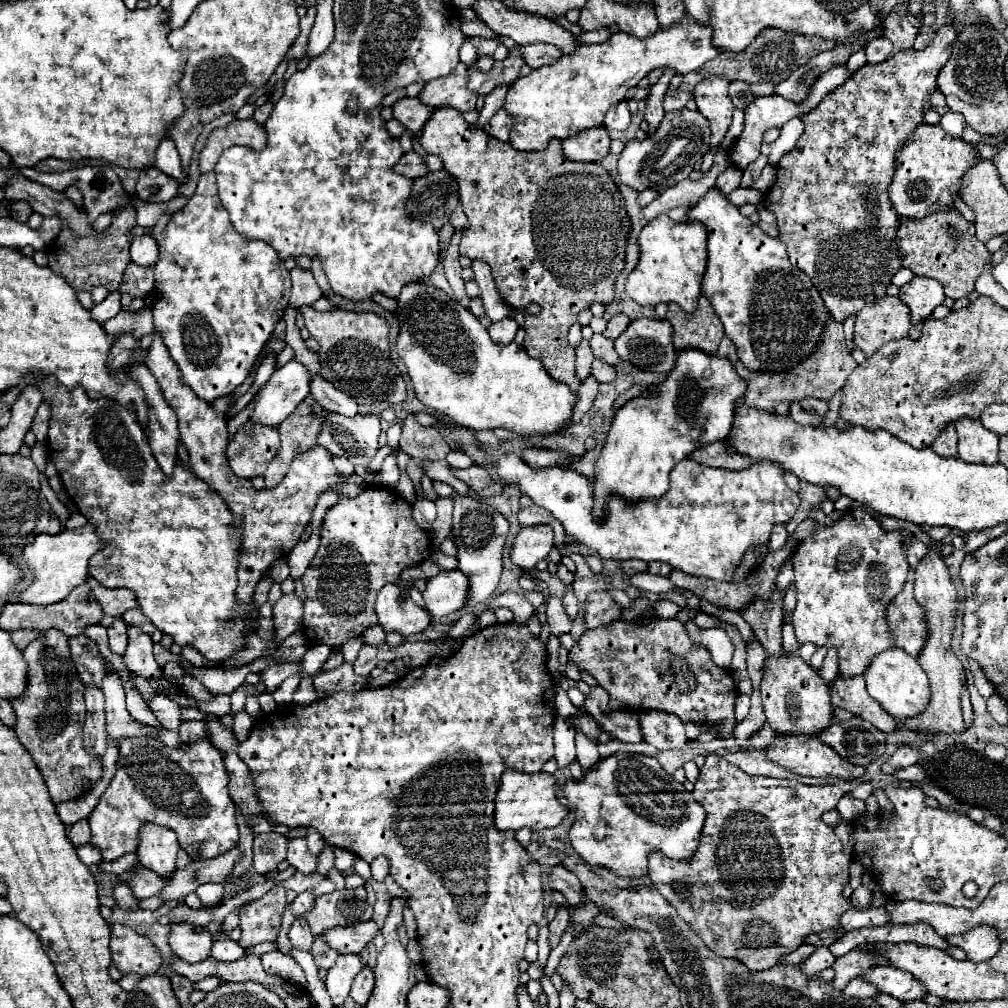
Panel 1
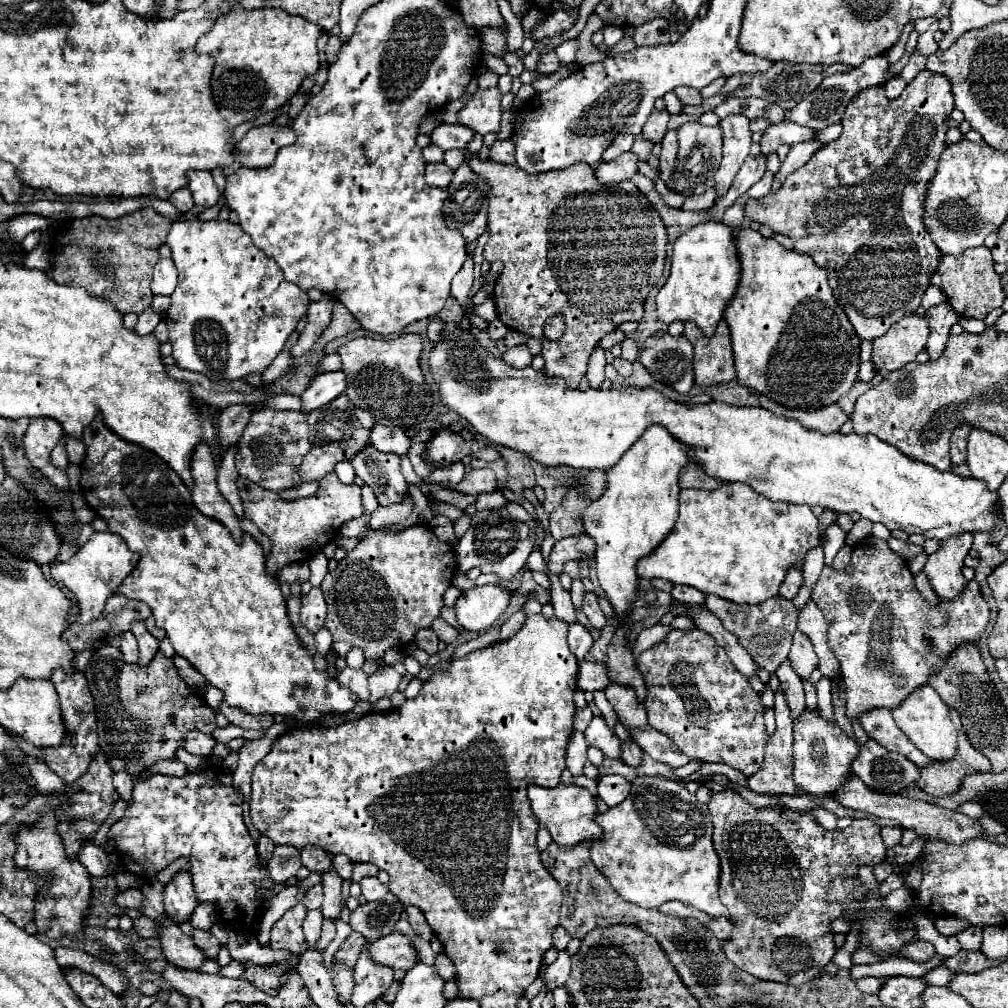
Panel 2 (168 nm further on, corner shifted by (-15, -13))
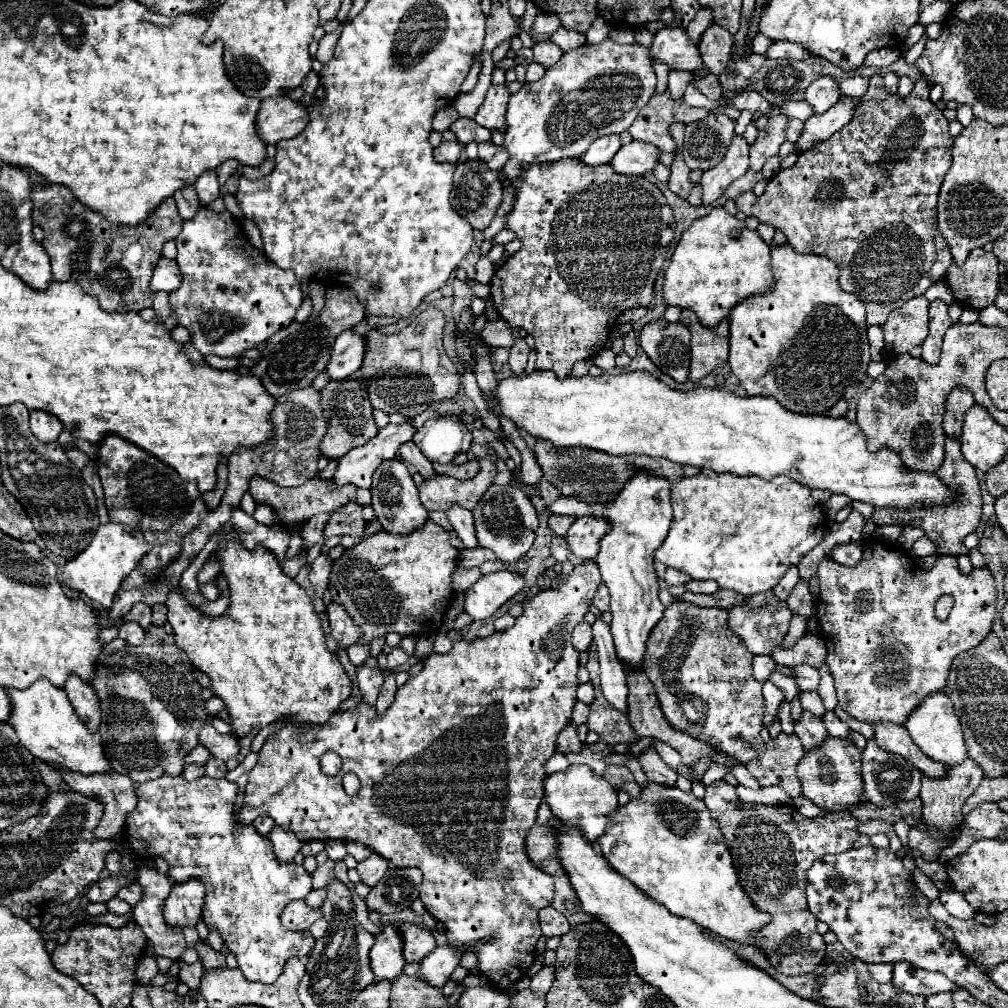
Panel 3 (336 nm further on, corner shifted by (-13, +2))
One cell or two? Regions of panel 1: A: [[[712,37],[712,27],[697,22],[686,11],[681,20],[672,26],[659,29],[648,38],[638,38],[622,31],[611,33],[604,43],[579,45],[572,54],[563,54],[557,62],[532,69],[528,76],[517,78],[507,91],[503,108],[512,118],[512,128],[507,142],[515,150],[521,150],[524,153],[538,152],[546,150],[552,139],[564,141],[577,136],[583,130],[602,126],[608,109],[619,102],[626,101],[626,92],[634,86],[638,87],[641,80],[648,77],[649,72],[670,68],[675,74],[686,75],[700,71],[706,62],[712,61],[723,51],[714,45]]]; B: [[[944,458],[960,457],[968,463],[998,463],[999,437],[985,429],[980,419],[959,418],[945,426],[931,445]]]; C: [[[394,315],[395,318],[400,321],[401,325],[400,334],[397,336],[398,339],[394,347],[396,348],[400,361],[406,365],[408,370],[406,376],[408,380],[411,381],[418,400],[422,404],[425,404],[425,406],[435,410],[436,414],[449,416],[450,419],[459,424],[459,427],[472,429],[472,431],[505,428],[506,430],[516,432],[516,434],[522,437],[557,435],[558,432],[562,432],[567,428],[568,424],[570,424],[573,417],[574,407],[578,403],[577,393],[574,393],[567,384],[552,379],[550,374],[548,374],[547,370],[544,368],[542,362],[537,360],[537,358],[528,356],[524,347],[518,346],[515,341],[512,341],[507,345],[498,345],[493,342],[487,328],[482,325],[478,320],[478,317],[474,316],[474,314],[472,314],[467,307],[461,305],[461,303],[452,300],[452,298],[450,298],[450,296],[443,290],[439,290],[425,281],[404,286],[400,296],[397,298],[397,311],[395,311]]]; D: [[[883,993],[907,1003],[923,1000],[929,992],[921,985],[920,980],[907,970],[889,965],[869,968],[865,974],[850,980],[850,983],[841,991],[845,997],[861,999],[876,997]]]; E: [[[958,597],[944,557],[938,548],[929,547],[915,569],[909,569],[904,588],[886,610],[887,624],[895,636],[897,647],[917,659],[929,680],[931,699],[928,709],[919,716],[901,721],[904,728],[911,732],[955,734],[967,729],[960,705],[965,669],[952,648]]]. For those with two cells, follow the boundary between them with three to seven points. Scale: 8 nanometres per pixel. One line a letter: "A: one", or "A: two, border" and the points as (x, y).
A: one
B: two, border (955, 423), (956, 440), (957, 456)
C: one
D: two, border (863, 975), (867, 981), (883, 992)
E: two, border (914, 570), (913, 596), (924, 611), (924, 624), (928, 630), (918, 658)

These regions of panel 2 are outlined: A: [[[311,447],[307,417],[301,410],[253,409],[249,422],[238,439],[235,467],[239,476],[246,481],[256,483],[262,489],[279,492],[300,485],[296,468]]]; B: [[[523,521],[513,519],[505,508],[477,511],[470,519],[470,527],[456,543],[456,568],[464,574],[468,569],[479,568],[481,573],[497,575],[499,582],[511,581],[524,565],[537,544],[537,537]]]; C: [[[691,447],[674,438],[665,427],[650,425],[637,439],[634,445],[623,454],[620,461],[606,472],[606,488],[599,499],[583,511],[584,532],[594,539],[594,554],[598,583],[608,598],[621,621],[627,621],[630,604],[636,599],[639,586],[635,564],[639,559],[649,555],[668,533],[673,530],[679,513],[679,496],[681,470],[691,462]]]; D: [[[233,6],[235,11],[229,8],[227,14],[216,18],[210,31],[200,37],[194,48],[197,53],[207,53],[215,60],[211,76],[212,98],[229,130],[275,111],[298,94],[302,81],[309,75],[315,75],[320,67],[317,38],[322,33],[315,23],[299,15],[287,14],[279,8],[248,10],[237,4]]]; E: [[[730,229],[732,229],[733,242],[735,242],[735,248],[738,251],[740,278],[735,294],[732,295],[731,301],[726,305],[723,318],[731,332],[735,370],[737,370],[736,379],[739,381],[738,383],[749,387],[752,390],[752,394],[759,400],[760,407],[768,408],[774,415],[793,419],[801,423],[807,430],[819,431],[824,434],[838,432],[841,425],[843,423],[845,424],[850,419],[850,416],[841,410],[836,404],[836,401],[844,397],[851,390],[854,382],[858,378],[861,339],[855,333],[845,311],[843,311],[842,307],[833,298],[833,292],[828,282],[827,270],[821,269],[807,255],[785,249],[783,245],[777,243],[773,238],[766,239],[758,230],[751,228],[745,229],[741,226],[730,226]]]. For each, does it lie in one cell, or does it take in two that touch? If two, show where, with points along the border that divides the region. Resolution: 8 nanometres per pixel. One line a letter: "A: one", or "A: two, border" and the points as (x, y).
A: one
B: one
C: one
D: one
E: two, border (752, 392), (762, 392), (776, 402), (794, 408), (814, 409), (826, 404), (835, 404)

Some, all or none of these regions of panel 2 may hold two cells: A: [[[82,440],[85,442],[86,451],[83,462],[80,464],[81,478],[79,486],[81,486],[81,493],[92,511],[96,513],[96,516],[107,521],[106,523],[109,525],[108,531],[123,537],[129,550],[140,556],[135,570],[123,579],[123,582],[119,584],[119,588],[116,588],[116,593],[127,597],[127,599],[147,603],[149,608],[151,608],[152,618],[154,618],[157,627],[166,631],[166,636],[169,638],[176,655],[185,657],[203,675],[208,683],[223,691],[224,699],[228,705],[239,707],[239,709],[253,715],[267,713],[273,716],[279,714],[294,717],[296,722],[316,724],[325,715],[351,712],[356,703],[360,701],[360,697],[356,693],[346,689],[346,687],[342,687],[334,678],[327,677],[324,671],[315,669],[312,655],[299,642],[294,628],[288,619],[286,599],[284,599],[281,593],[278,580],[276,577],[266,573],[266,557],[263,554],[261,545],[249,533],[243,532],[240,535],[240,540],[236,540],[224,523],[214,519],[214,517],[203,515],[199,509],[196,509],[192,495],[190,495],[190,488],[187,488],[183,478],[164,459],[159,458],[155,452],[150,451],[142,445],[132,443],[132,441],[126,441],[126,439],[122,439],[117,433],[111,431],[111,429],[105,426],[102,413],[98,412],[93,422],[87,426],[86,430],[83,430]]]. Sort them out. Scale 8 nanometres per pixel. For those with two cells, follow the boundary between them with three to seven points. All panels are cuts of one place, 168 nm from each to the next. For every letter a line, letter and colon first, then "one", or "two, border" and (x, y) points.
A: one

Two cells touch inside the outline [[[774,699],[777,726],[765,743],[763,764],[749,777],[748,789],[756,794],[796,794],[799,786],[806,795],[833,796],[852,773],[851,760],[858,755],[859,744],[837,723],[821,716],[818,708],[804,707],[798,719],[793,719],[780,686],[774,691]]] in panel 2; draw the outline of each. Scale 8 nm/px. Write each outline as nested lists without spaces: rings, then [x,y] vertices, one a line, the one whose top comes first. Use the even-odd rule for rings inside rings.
[[[779,686],[774,691],[774,707],[776,727],[775,732],[769,735],[765,743],[763,764],[753,775],[749,777],[748,789],[756,794],[796,794],[796,783],[793,779],[794,758],[793,758],[793,721],[792,713],[786,701],[783,689]]]
[[[804,707],[793,724],[793,779],[804,794],[821,798],[833,796],[851,772],[851,760],[858,755],[859,744],[849,737],[837,723],[819,714],[818,708]]]

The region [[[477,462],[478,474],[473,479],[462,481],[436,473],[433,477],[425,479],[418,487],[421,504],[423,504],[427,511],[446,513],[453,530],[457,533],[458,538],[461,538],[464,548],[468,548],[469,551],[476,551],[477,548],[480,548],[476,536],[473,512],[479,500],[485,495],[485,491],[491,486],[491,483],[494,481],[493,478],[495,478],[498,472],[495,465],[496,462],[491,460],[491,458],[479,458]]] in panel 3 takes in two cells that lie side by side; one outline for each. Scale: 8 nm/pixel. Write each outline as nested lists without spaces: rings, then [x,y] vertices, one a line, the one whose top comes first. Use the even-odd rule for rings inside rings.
[[[479,458],[477,462],[478,474],[473,479],[462,481],[437,473],[425,479],[418,487],[425,509],[447,513],[451,507],[458,506],[473,513],[498,472],[496,462],[491,458]]]
[[[454,506],[447,511],[446,515],[458,538],[461,538],[464,548],[468,548],[469,551],[476,551],[477,548],[480,548],[473,513],[470,510]]]

